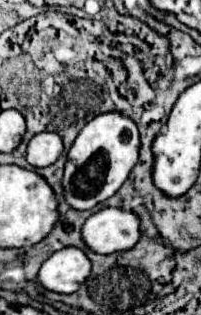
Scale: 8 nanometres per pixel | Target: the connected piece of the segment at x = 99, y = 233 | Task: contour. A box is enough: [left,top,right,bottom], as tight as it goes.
[82,207,138,255]

